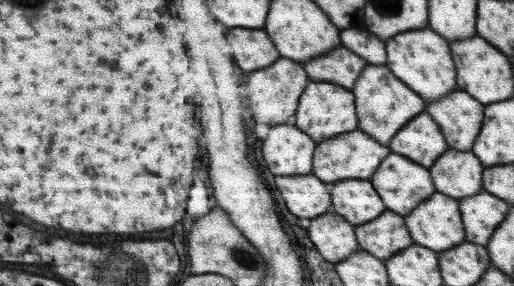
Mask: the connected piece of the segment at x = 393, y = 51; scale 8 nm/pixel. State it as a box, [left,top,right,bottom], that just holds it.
[386,28,456,103]

